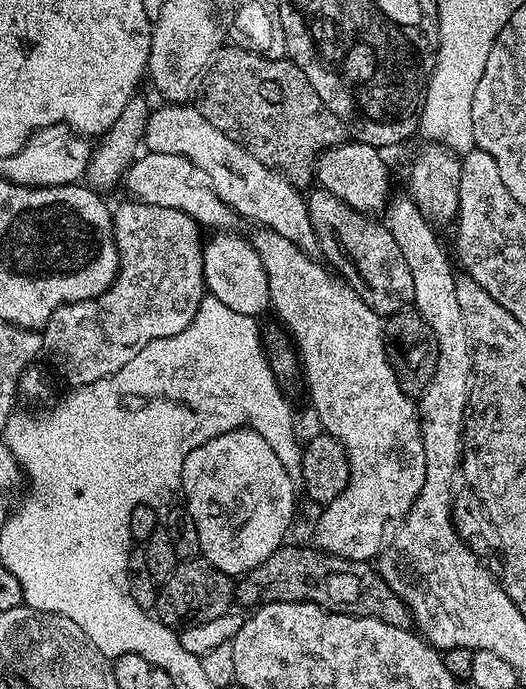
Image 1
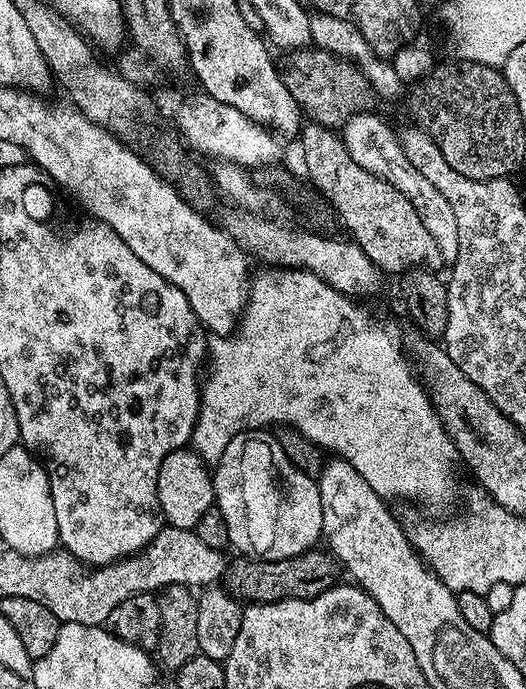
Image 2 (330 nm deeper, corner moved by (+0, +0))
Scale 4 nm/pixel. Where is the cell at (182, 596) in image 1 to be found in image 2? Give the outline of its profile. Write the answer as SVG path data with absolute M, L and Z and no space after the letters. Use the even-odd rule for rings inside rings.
M313 550L285 560L236 558L233 564L231 561L225 567L222 584L231 596L241 602L269 604L279 600L309 600L336 587L341 579L340 572L342 576L341 565L331 552Z

